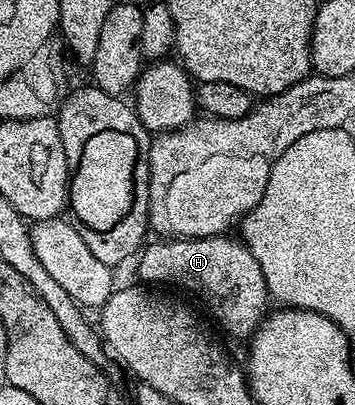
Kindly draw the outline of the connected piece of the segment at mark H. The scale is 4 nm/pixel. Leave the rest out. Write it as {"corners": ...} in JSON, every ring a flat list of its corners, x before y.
{"corners":[[219,234,209,238,150,241,136,259,137,274,145,281,142,283,162,282,165,286,178,286,202,298,206,308,213,313,214,320,227,333,238,334,245,340,257,329,266,313,265,305,270,305,271,295,265,283,263,268,259,268,259,260,251,256,240,237,231,237]]}

